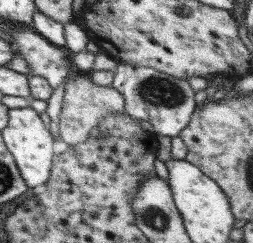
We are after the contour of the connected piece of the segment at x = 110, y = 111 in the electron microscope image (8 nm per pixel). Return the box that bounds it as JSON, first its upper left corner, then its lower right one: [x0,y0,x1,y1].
[58,73,126,145]

